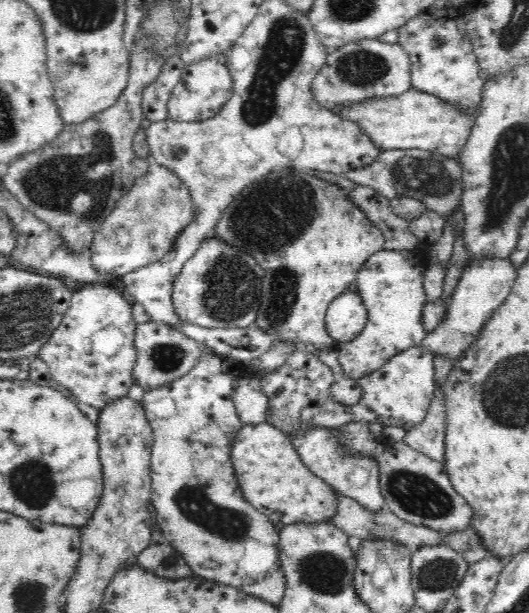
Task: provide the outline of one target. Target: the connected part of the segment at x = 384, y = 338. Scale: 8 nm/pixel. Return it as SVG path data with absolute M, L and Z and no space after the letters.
M422 246L410 251L380 250L371 254L354 283L368 311L364 330L350 343L337 347L338 362L343 376L356 379L381 369L394 355L414 346L421 346L427 332L422 324L422 313L426 302L424 270L428 254Z

